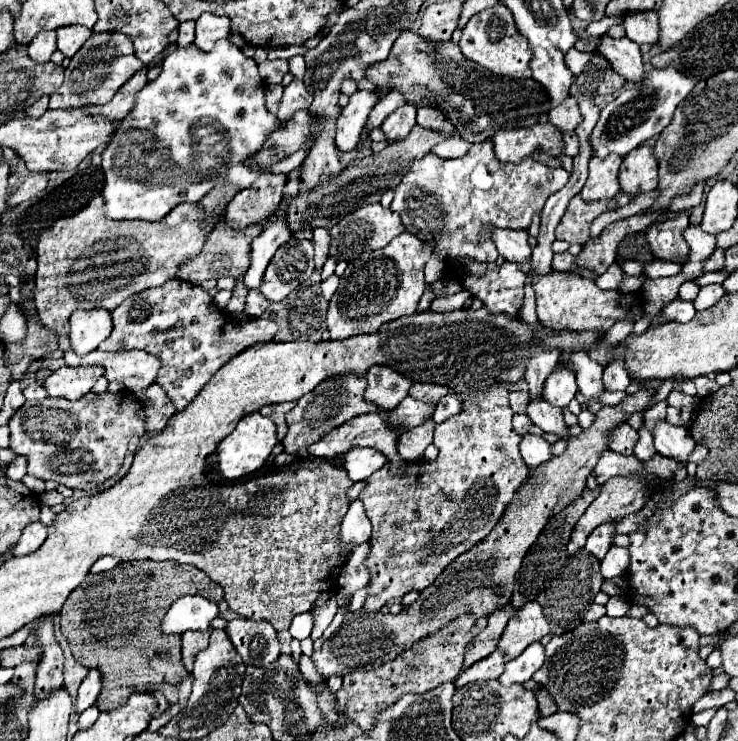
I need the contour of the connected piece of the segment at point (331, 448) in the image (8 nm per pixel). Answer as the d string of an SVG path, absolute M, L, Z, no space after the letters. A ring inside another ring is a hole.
M358 415L350 423L336 427L330 435L308 447L308 453L318 459L332 459L354 447L372 447L382 451L390 461L400 459L394 443L394 431L386 427L380 415Z

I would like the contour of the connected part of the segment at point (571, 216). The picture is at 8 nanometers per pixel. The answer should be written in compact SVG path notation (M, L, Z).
M574 195L560 225L556 228L557 240L565 240L570 244L584 245L590 241L590 225L592 221L606 213L614 211L616 201L614 199L602 199L602 201L584 201L580 195Z

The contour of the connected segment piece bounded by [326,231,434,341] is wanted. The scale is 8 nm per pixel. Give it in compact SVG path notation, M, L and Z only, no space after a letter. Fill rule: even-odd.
M404 231L382 251L372 251L350 261L340 277L340 289L330 299L328 307L326 323L332 339L342 341L362 333L376 333L382 323L416 313L418 301L426 289L424 265L430 259L432 249L434 247L430 247L426 241L420 241Z

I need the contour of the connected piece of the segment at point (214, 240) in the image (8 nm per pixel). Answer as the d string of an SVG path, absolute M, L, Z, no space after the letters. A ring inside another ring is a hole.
M224 221L218 223L218 227L214 227L214 231L210 231L210 235L208 235L208 239L206 239L206 243L204 243L204 249L202 249L196 257L192 257L192 259L188 259L184 265L180 265L180 269L176 271L176 279L182 279L182 281L188 281L188 283L200 285L200 283L206 281L206 279L238 277L238 285L236 285L236 289L232 291L232 299L230 299L230 303L228 303L226 309L228 309L228 313L232 313L232 315L242 313L242 311L244 311L246 293L248 293L248 289L246 289L244 283L242 283L242 277L244 277L244 273L246 273L246 269L248 269L248 263L250 263L250 243L252 243L252 239L256 237L256 233L258 233L262 227L266 227L266 225L262 223L262 225L252 225L252 227L244 229L244 231L232 231L232 229L226 227Z

